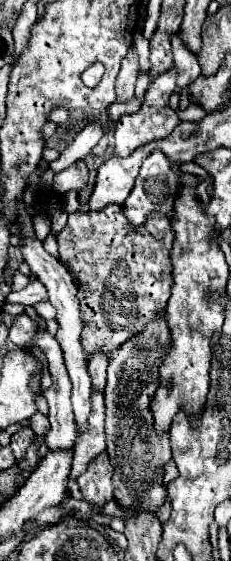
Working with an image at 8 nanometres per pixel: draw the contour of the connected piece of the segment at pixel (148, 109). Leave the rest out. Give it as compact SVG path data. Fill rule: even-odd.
M174 67L168 69L164 75L160 75L154 83L150 83L140 111L132 113L132 115L124 115L116 123L116 147L114 147L114 155L130 155L130 151L134 151L134 147L140 147L142 143L164 139L166 135L170 135L174 131L174 127L180 123L180 117L168 105L168 99L172 95L174 87L176 87L176 69Z

